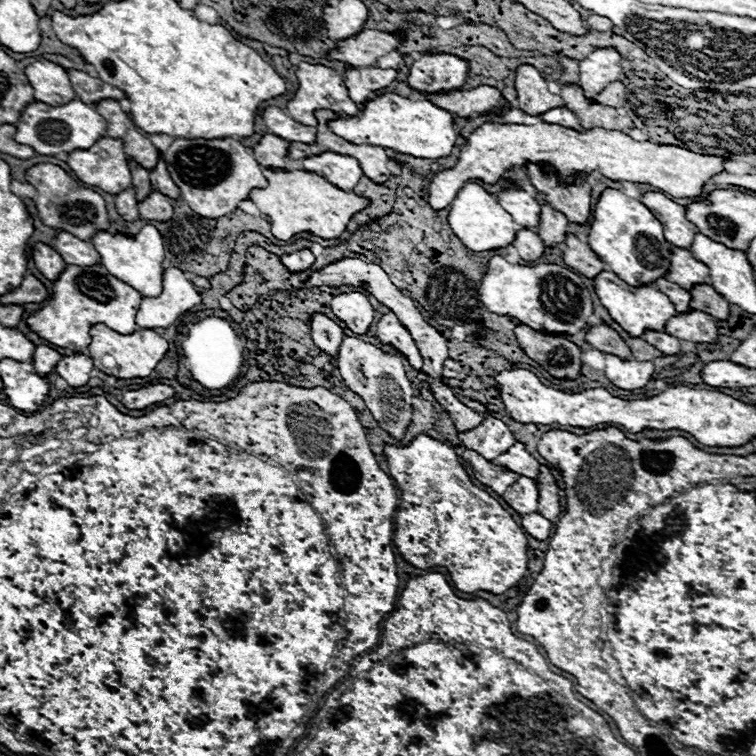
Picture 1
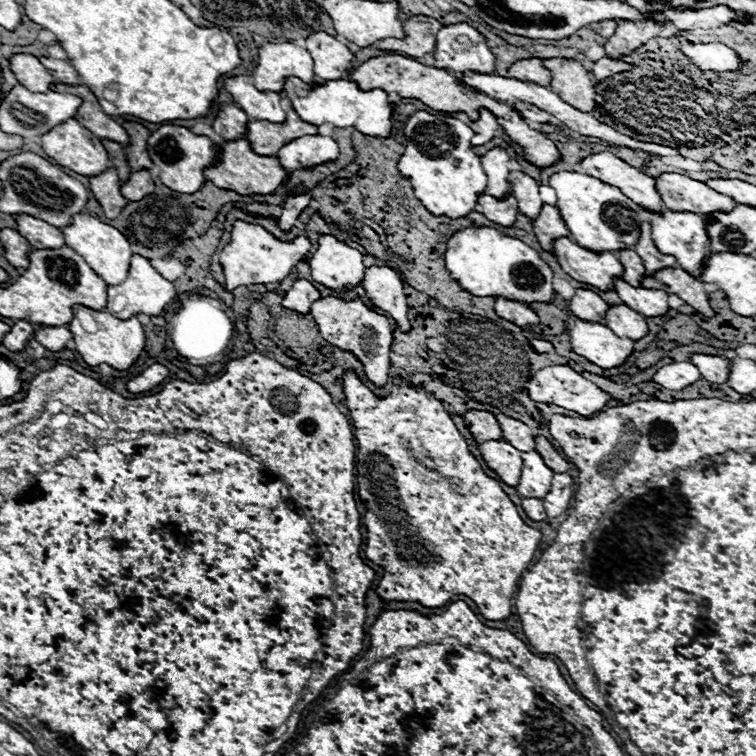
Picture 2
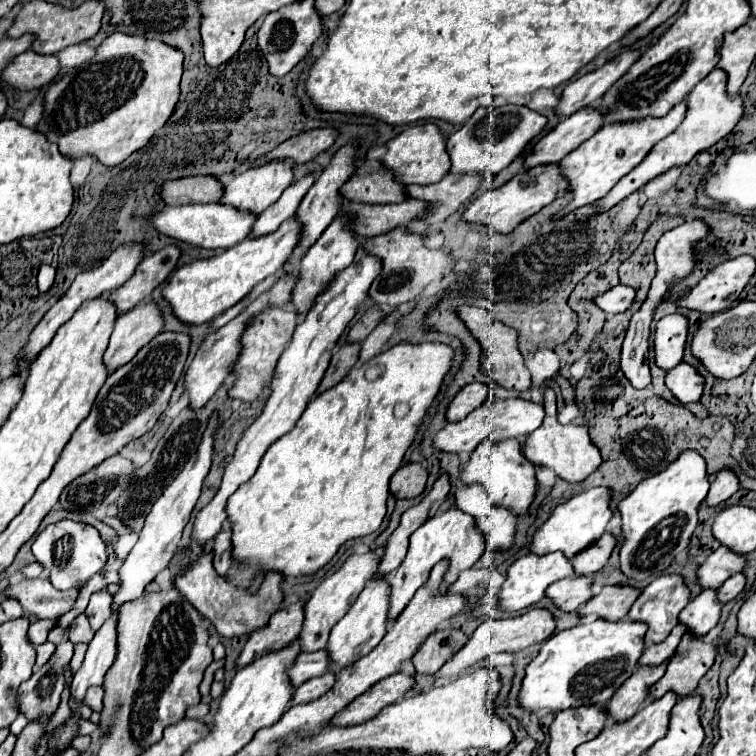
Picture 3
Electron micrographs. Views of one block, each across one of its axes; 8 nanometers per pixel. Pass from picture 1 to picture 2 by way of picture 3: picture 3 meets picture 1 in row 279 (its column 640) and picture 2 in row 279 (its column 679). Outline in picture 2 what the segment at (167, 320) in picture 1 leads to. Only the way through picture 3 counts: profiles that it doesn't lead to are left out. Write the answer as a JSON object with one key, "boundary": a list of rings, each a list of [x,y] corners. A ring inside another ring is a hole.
{"boundary":[[[134,254],[132,260],[130,260],[128,278],[118,286],[110,286],[110,294],[108,296],[110,296],[110,300],[108,300],[106,312],[110,312],[112,316],[116,316],[120,320],[128,320],[128,318],[132,318],[136,314],[160,316],[164,312],[164,308],[178,296],[178,292],[176,292],[172,282],[162,278],[160,272],[154,270],[154,266],[150,264],[148,258],[142,258],[142,256]]]}

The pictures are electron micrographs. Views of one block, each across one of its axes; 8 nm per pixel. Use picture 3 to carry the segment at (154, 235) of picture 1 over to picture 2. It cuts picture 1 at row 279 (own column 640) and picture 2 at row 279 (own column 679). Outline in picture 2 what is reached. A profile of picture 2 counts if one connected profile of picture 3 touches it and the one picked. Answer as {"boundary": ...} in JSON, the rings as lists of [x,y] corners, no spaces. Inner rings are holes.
{"boundary":[[[78,214],[74,216],[74,224],[64,228],[64,238],[66,238],[66,246],[70,246],[74,252],[78,252],[86,264],[90,264],[90,268],[94,272],[98,272],[98,276],[102,276],[102,280],[106,280],[108,284],[122,284],[128,276],[130,270],[130,258],[132,258],[132,248],[130,242],[126,240],[126,236],[122,232],[118,232],[114,226],[100,222],[98,218],[90,216],[90,214]]]}

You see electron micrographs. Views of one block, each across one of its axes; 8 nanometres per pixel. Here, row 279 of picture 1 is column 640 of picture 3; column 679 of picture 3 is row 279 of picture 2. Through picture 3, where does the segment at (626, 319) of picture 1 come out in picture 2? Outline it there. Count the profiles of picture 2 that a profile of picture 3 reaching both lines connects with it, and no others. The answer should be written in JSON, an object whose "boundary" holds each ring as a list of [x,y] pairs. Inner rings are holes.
{"boundary":[[[560,238],[554,242],[556,252],[562,270],[570,274],[578,282],[586,282],[590,286],[596,286],[602,292],[614,292],[614,278],[624,276],[624,266],[620,264],[618,256],[606,252],[596,254],[590,252],[578,244],[574,244],[570,238]]]}

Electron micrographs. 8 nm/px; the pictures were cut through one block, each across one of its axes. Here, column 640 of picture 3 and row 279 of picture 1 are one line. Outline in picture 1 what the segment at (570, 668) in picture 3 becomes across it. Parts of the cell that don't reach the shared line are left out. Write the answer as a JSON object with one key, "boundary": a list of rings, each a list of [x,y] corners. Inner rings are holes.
{"boundary":[[[606,188],[592,206],[588,246],[614,274],[622,276],[626,284],[652,284],[654,280],[664,278],[670,264],[670,244],[664,238],[662,224],[642,202],[612,188]]]}

